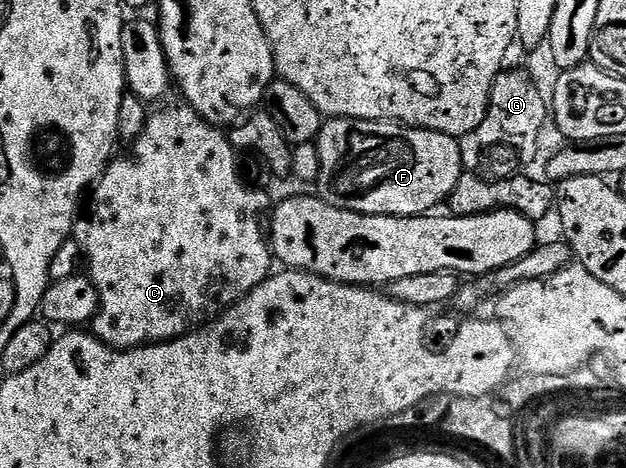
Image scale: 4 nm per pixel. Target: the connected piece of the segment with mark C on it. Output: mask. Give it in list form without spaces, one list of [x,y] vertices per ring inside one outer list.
[[[185,102],[171,104],[160,112],[152,111],[147,118],[145,130],[130,145],[131,153],[112,159],[108,163],[104,173],[99,177],[82,209],[81,215],[76,219],[73,229],[73,238],[83,248],[85,268],[91,281],[99,291],[99,312],[93,321],[93,334],[103,344],[116,350],[128,348],[142,348],[144,344],[161,344],[164,340],[176,340],[179,336],[186,336],[194,332],[196,328],[212,321],[216,316],[233,307],[239,300],[243,300],[253,289],[272,275],[273,253],[269,243],[265,224],[259,221],[259,215],[266,213],[267,200],[259,192],[243,185],[239,177],[239,168],[235,165],[236,149],[232,148],[231,141],[226,135],[223,136],[216,125],[202,120]]]

